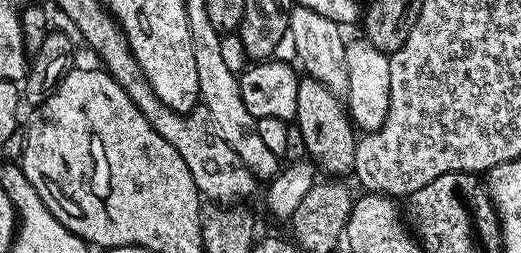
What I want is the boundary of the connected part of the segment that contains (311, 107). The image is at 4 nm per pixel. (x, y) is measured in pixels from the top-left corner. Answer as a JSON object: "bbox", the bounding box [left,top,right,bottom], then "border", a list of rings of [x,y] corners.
{"bbox":[294,77,358,177],"border":[[[309,77],[300,79],[294,125],[300,131],[307,158],[325,176],[348,177],[353,174],[358,131],[353,126],[342,99],[321,81]]]}

